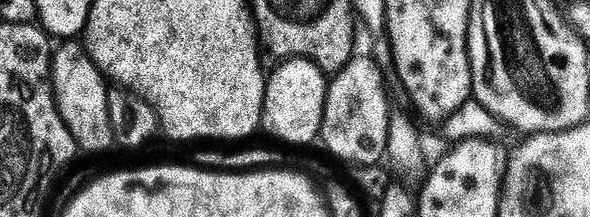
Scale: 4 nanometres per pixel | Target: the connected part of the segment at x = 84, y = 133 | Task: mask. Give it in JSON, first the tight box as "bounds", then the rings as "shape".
{"bounds":[52,42,116,156],"shape":[[[64,42],[52,54],[52,89],[56,92],[56,105],[62,114],[62,122],[70,130],[77,149],[100,156],[116,144],[114,126],[110,126],[110,106],[108,105],[109,85],[103,74],[88,57],[83,43]]]}

